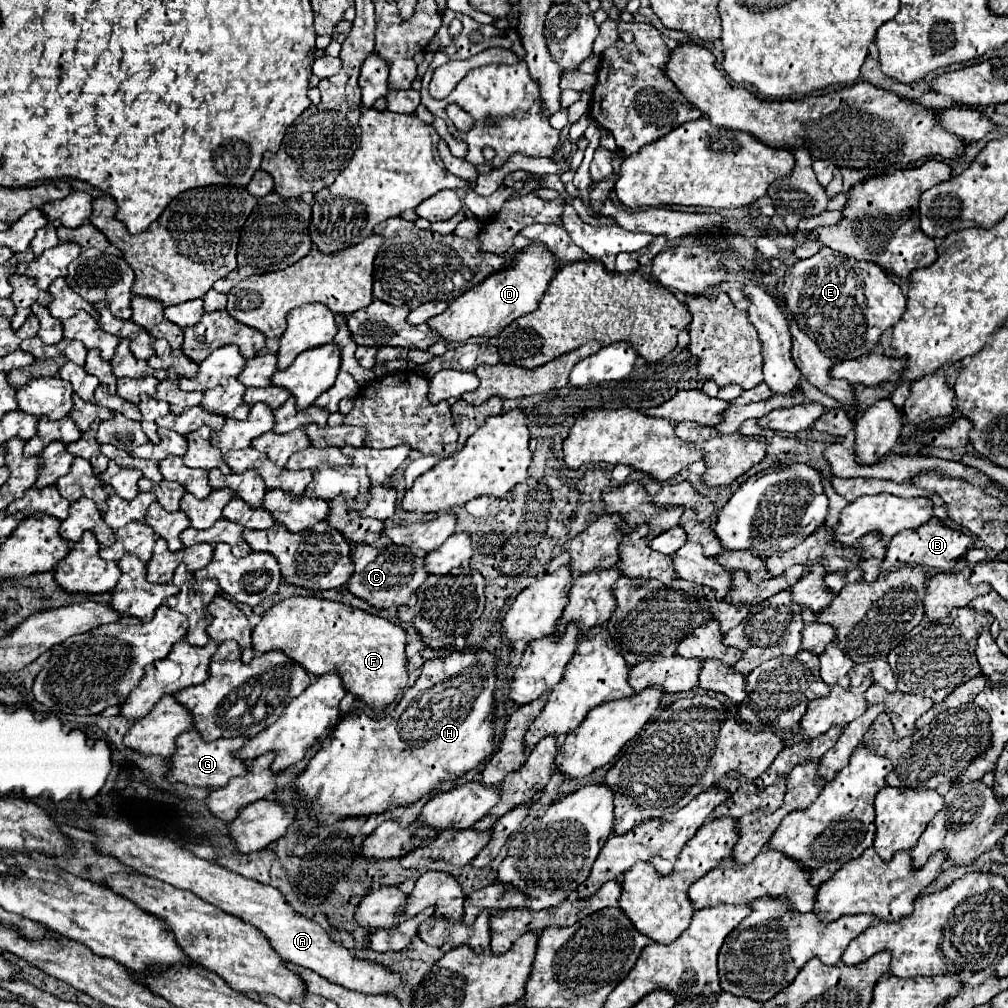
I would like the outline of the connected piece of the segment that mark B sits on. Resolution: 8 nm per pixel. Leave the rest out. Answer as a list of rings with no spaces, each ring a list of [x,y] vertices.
[[[933,517],[931,521],[927,521],[919,529],[901,531],[889,541],[883,569],[895,571],[895,569],[903,567],[905,563],[919,563],[919,565],[927,565],[927,567],[937,567],[941,571],[951,571],[955,567],[957,559],[963,557],[967,553],[967,549],[971,549],[971,543],[973,543],[973,537],[969,537],[961,529],[949,527],[949,525],[941,523],[937,517]]]

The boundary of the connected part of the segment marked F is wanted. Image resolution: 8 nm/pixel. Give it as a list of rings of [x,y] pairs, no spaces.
[[[303,595],[283,599],[267,609],[259,625],[253,629],[253,647],[257,653],[281,649],[315,677],[339,671],[345,689],[377,711],[393,703],[407,687],[405,643],[405,629],[385,617],[339,601]]]

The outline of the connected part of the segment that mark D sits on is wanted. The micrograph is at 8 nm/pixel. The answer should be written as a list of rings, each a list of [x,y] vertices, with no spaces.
[[[531,241],[525,249],[511,253],[509,269],[501,269],[501,273],[493,273],[481,281],[481,285],[469,289],[453,303],[449,303],[447,311],[429,319],[429,327],[437,331],[447,341],[465,341],[469,337],[495,337],[499,335],[511,321],[517,317],[531,313],[537,309],[539,299],[547,291],[549,281],[559,271],[559,261],[541,245],[541,241]]]

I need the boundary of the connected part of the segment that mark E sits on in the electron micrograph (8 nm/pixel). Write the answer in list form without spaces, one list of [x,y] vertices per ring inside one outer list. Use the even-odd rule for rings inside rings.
[[[821,249],[813,257],[797,261],[793,267],[787,269],[785,273],[785,285],[783,285],[783,295],[785,295],[785,305],[789,307],[793,319],[797,325],[801,325],[801,331],[809,335],[833,361],[843,361],[843,359],[857,359],[869,351],[873,351],[879,343],[881,333],[887,327],[893,327],[903,311],[905,311],[905,295],[899,285],[895,285],[885,271],[879,265],[865,263],[865,261],[855,261],[849,259],[833,249]]]

